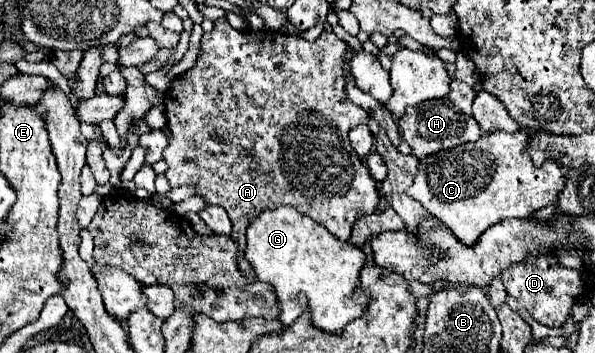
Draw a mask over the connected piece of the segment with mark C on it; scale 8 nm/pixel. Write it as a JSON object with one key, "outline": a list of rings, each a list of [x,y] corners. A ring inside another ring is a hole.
{"outline":[[[525,130],[511,134],[493,132],[477,142],[421,158],[417,176],[407,188],[407,194],[419,200],[461,244],[473,246],[479,236],[497,222],[529,218],[543,206],[557,206],[557,194],[565,186],[561,164],[545,162],[541,168],[535,168],[525,154],[527,142],[529,134]]]}

